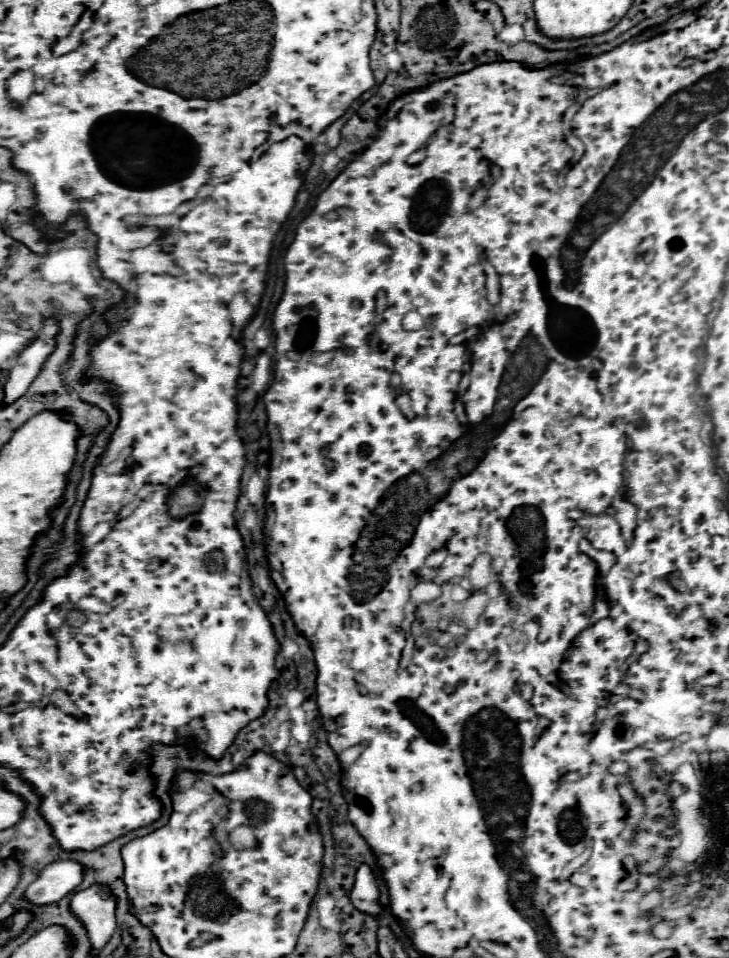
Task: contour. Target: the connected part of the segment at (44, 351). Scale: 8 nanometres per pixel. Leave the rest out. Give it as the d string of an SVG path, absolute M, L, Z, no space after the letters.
M47 320L43 330L39 332L37 340L31 346L27 346L15 358L15 364L9 370L9 378L7 378L7 382L3 386L3 400L1 400L3 408L13 404L15 400L19 400L27 392L27 388L35 380L35 376L39 374L43 362L47 360L47 356L55 348L55 340L53 340L55 334L57 334L55 320Z

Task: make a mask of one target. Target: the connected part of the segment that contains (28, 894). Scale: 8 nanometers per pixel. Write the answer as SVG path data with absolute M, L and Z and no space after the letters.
M57 860L29 884L23 898L35 906L49 906L65 898L81 884L81 864L73 860Z

